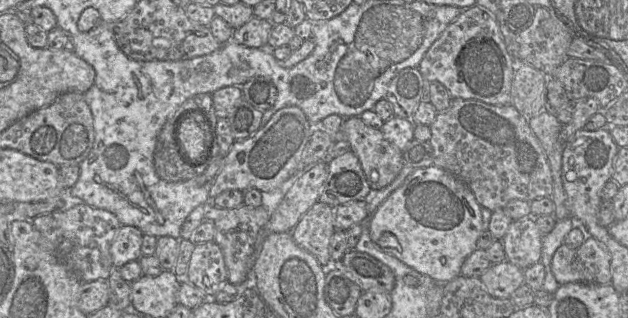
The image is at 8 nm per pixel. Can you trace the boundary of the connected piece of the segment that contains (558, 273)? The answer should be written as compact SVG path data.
M587 236L579 247L569 247L565 243L559 246L552 258L552 272L560 285L612 282L610 255L593 236Z

